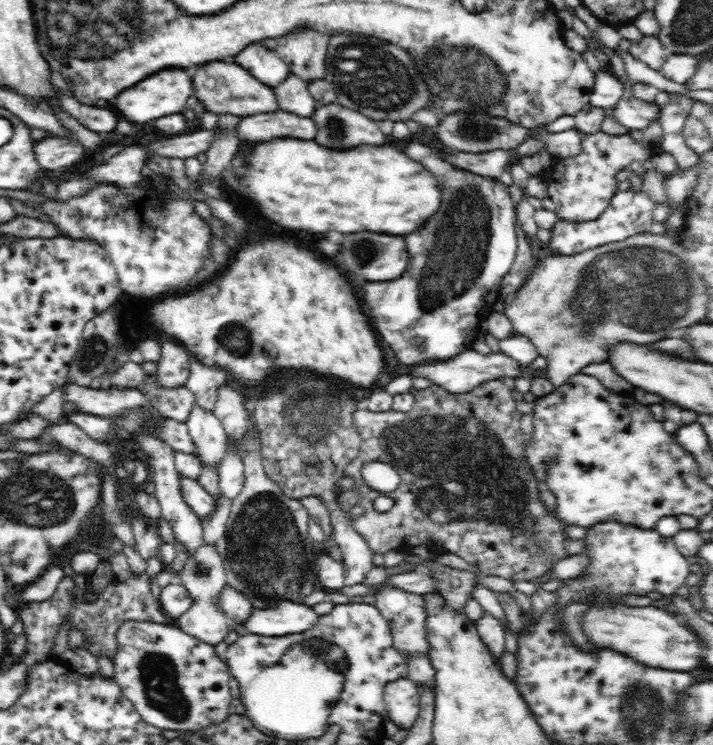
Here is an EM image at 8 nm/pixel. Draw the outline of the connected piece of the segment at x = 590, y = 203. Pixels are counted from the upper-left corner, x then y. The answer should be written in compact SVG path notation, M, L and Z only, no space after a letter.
M605 132L596 134L582 133L582 150L580 154L570 157L557 157L542 173L542 180L547 184L548 198L556 205L558 219L567 221L596 220L605 208L608 208L612 194L618 188L615 176L635 160L648 161L653 152L644 144L644 140L635 140L628 133L611 135Z

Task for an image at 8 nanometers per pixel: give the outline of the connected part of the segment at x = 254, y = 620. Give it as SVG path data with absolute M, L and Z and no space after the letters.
M280 602L276 608L255 609L243 626L252 634L278 637L308 630L316 626L318 618L320 615L306 604Z

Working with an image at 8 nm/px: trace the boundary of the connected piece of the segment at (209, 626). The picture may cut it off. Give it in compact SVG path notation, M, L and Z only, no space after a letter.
M202 543L187 558L182 570L177 574L182 585L187 588L191 597L191 605L177 619L178 625L184 632L198 637L198 639L206 641L212 645L222 642L228 632L233 627L232 621L226 616L223 609L220 608L220 594L227 586L227 572L224 571L224 563L220 552L216 549L216 544Z

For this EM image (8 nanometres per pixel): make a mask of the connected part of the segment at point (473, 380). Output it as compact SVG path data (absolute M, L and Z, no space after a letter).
M474 348L466 349L460 354L453 355L451 359L445 361L428 361L426 363L414 365L414 370L412 370L412 376L428 378L428 380L432 380L434 384L440 385L444 389L448 389L448 392L451 393L468 392L480 383L487 382L488 380L498 380L504 377L514 379L526 376L530 377L532 380L536 375L542 375L542 377L548 379L545 370L535 370L529 373L521 369L519 362L516 362L516 360L504 353L490 352L487 355L484 355Z

